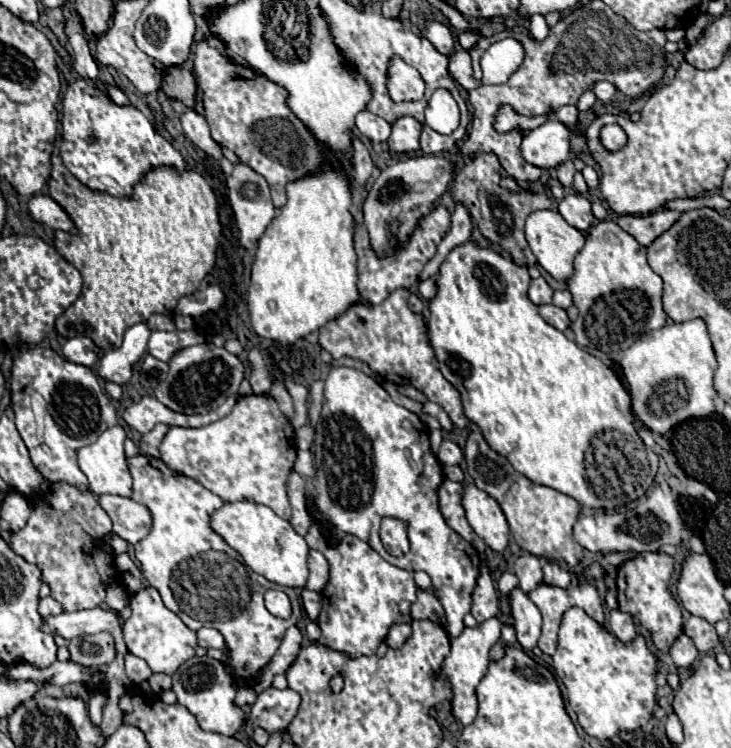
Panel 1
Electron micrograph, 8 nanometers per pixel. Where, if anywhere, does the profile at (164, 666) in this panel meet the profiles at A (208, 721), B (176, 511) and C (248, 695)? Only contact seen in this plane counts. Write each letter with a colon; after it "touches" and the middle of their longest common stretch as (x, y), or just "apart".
A: touches (181, 664)
B: touches (169, 608)
C: apart

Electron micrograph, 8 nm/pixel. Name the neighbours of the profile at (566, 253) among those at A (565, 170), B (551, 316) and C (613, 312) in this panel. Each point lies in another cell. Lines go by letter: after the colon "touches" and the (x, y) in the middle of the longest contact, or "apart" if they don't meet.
A: apart
B: apart
C: touches (575, 256)

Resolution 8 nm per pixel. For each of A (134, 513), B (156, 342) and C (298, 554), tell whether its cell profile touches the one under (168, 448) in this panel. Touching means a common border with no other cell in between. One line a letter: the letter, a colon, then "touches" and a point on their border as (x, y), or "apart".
A: apart
B: apart
C: touches (262, 504)

